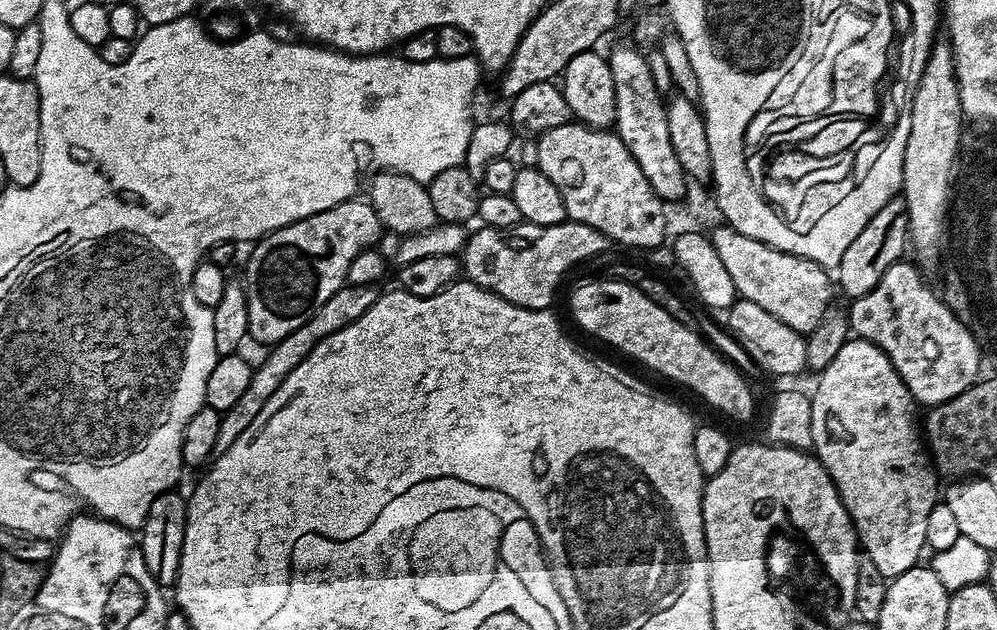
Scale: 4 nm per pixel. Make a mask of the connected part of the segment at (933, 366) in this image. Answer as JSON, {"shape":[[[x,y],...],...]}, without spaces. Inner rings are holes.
{"shape":[[[898,262],[890,266],[890,270],[882,274],[882,282],[878,282],[878,286],[870,290],[870,294],[862,294],[851,301],[852,308],[847,309],[848,327],[859,339],[878,346],[886,354],[886,358],[902,378],[906,390],[917,405],[935,406],[962,394],[976,383],[981,349],[971,348],[968,345],[970,333],[967,328],[956,326],[953,332],[948,329],[948,320],[953,319],[953,314],[942,299],[941,293],[937,289],[935,292],[924,281],[924,276],[915,268],[917,267],[915,263],[912,263],[913,265],[904,263]]]}

